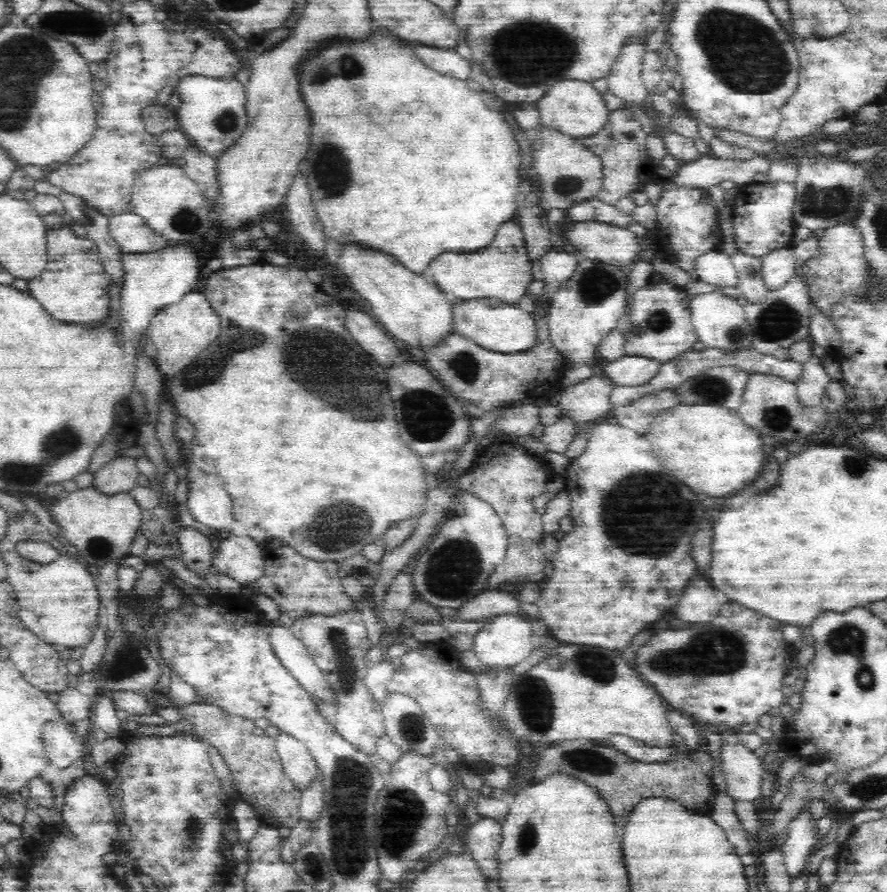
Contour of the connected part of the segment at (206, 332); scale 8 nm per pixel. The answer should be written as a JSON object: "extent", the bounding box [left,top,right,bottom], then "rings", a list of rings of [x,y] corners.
{"extent":[148,290,221,376],"rings":[[[202,290],[190,291],[177,303],[169,304],[154,316],[148,330],[150,342],[156,348],[156,358],[152,362],[160,374],[172,376],[194,356],[213,342],[220,334],[221,319],[206,293]]]}

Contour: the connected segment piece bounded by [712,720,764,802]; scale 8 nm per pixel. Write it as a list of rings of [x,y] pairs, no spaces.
[[[718,720],[712,727],[722,739],[721,768],[728,794],[735,799],[758,802],[764,780],[760,757],[744,744],[738,726],[729,724],[728,720]]]

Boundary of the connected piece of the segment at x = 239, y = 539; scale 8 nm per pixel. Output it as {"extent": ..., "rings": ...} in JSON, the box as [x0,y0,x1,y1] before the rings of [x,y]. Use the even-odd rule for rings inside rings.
{"extent":[213,533,269,584],"rings":[[[230,533],[222,539],[213,565],[215,571],[223,571],[228,578],[232,577],[241,584],[256,582],[264,574],[269,550],[267,542],[260,543],[250,535]]]}

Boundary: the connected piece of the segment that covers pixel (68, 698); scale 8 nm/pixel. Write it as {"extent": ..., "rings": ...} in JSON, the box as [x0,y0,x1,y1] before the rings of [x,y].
{"extent":[58,687,95,728],"rings":[[[66,687],[59,692],[58,704],[63,712],[62,721],[68,720],[69,728],[72,723],[93,716],[95,699],[91,695],[80,692],[76,687]]]}

